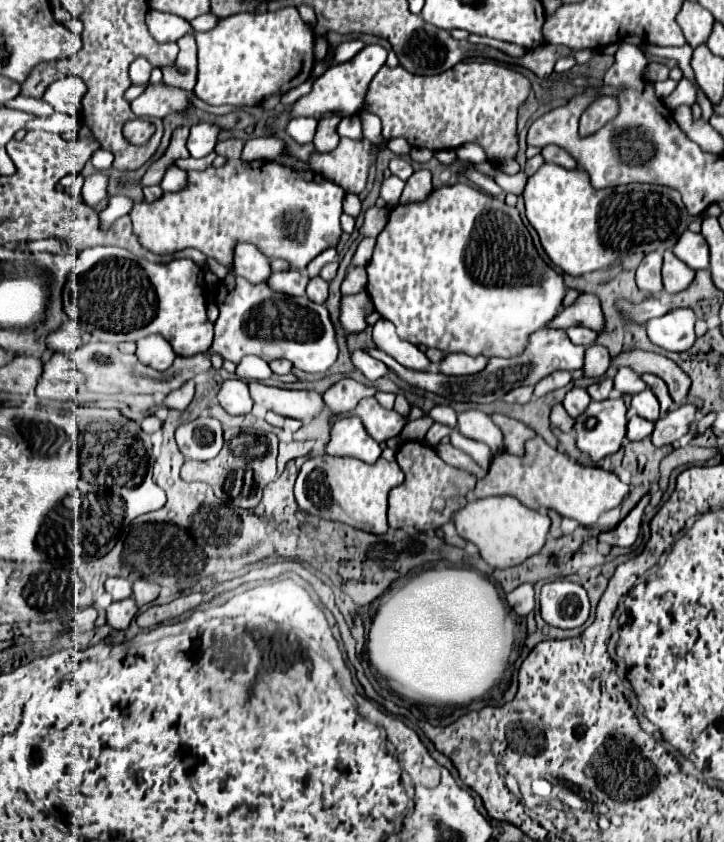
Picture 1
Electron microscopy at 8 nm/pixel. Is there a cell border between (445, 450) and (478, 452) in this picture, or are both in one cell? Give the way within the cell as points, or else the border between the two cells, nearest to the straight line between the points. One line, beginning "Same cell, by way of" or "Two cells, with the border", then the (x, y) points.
Two cells, with the border (450, 443), (458, 448), (458, 450), (465, 452), (485, 473)

